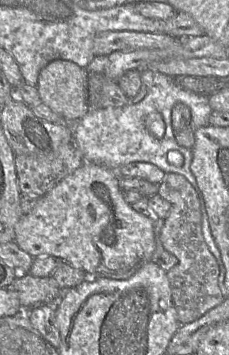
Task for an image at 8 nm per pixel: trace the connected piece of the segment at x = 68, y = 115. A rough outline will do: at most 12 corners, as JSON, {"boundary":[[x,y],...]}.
{"boundary":[[56,59],[39,73],[43,104],[66,121],[89,111],[88,73]]}

